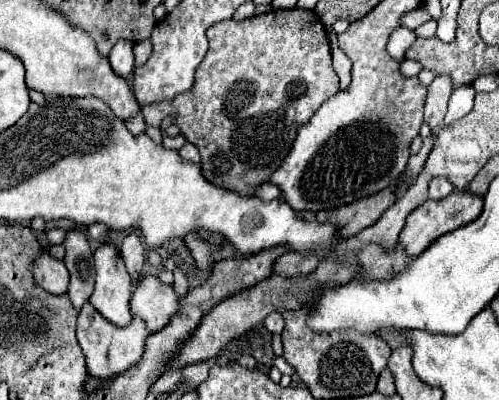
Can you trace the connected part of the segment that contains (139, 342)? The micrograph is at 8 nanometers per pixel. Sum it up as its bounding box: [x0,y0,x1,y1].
[77,303,151,379]

